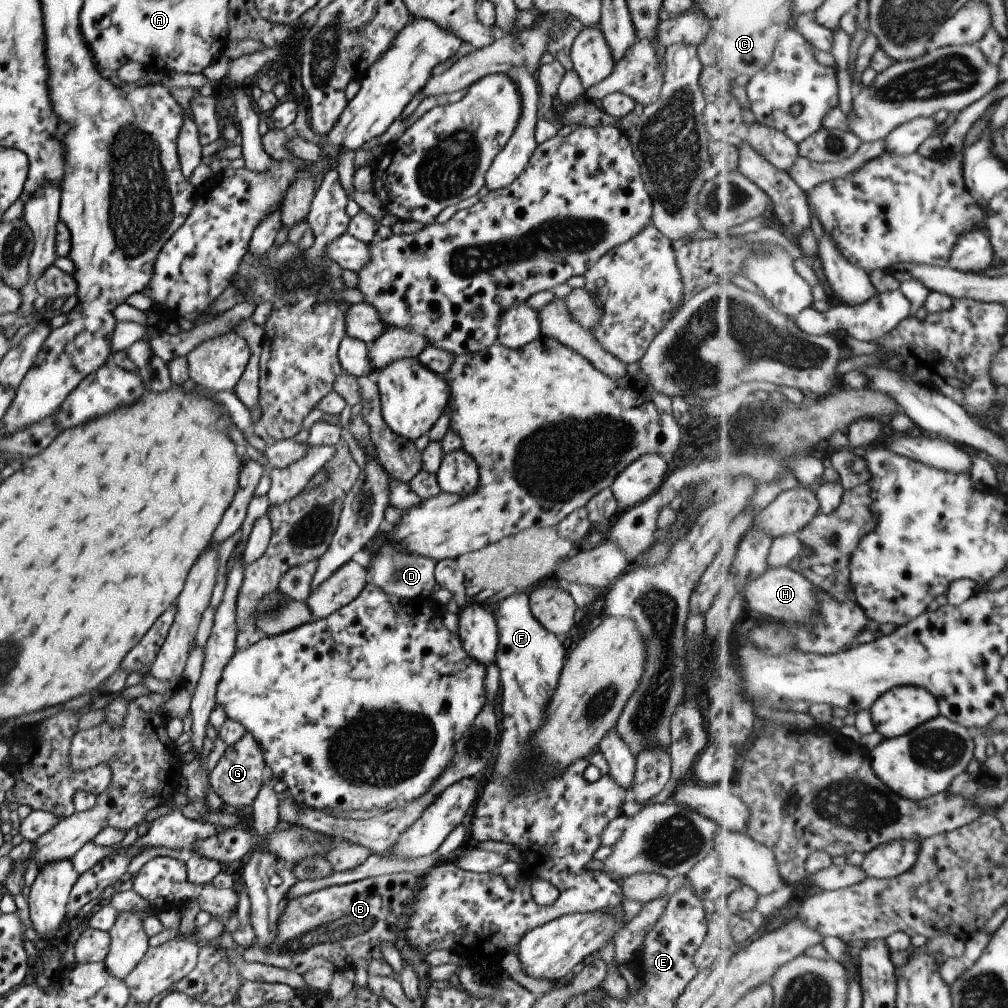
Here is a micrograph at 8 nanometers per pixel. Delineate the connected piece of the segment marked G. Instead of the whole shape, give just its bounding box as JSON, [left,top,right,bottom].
[209,732,265,808]

